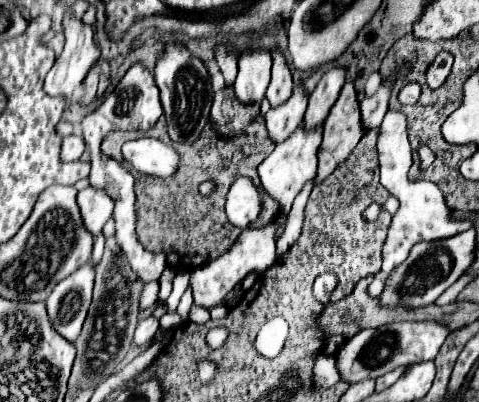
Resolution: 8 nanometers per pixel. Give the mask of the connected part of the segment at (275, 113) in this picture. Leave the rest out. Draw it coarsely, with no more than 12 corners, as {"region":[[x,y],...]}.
{"region":[[307,94],[293,96],[265,114],[273,142],[287,140],[303,118]]}

